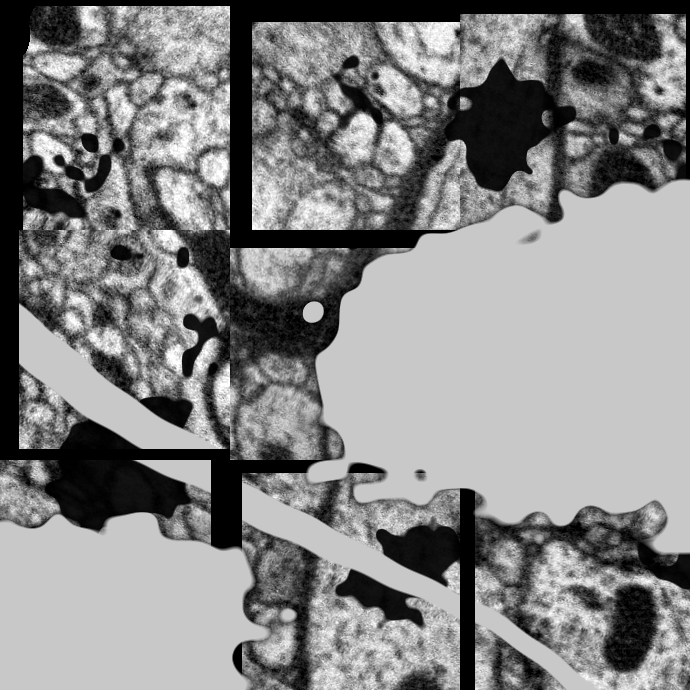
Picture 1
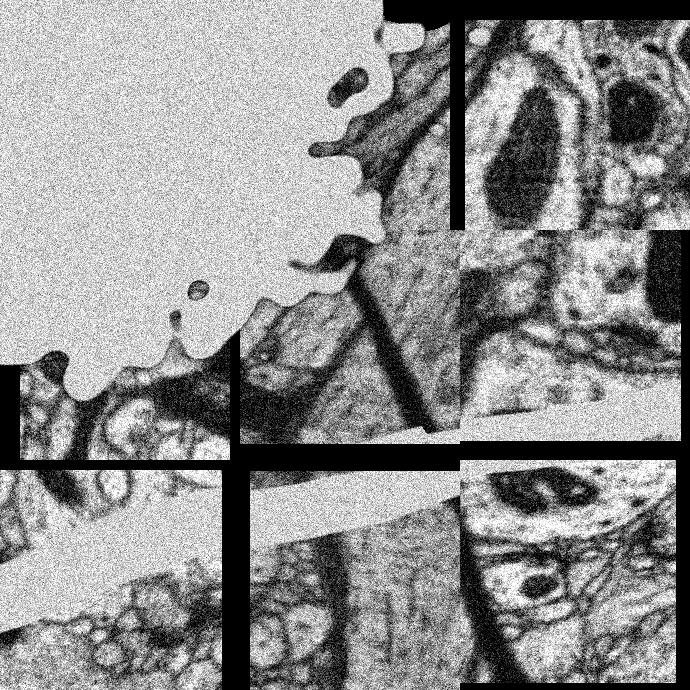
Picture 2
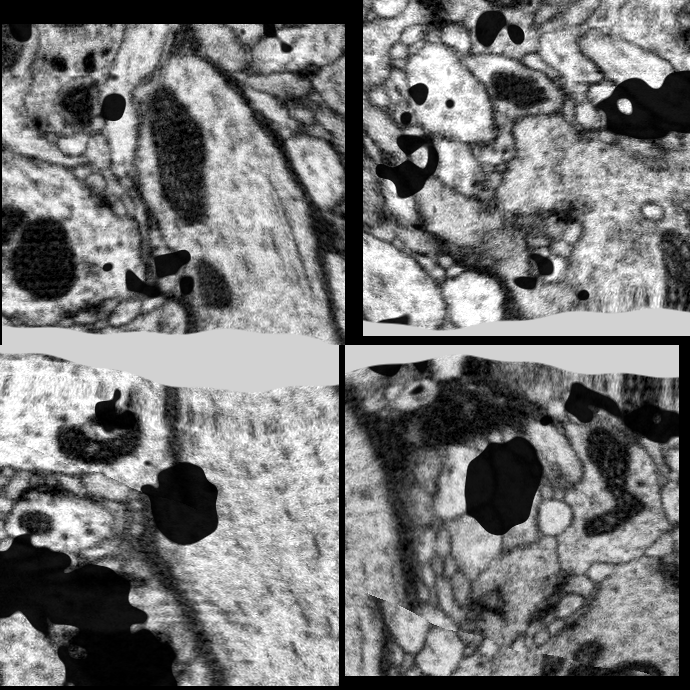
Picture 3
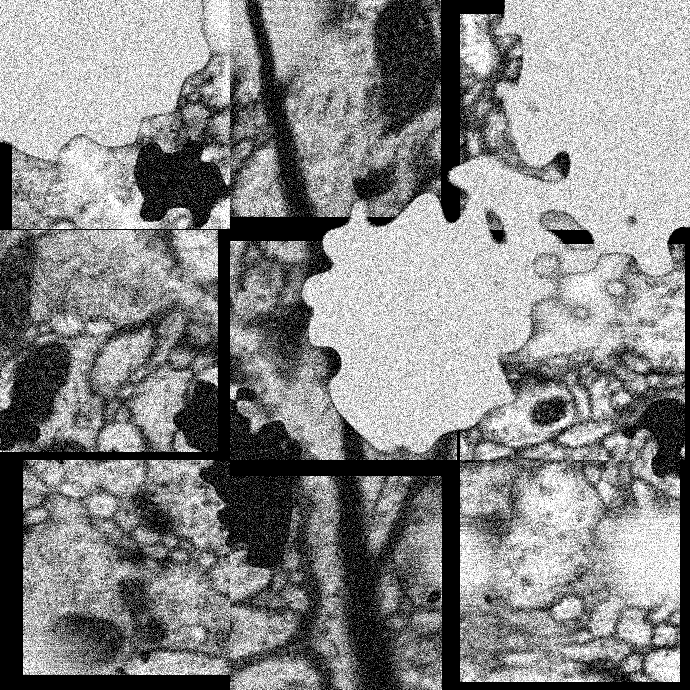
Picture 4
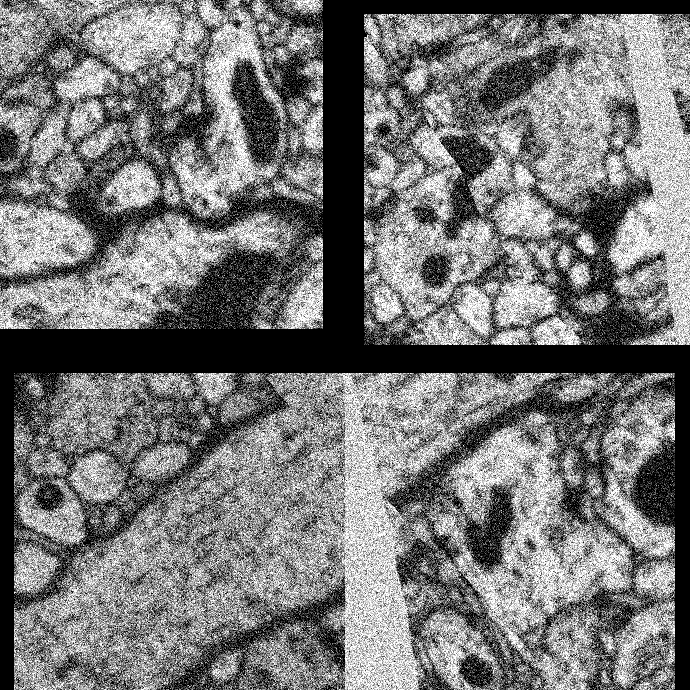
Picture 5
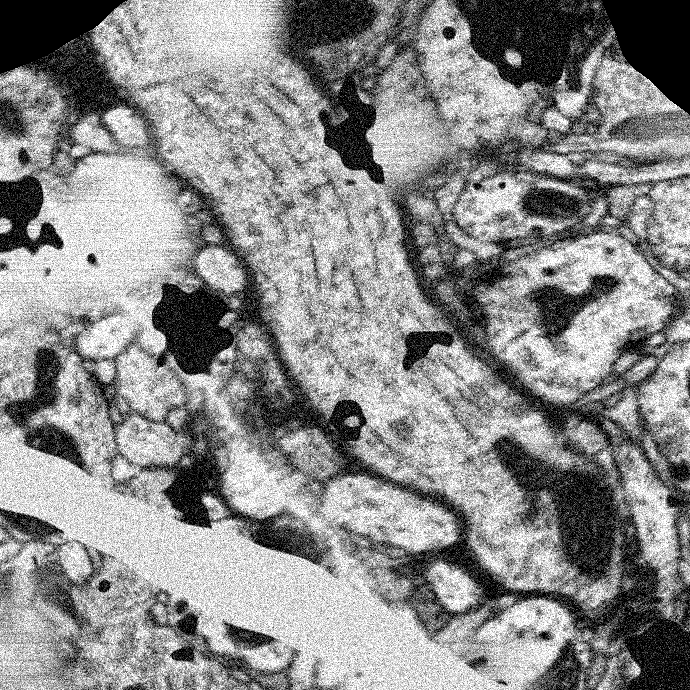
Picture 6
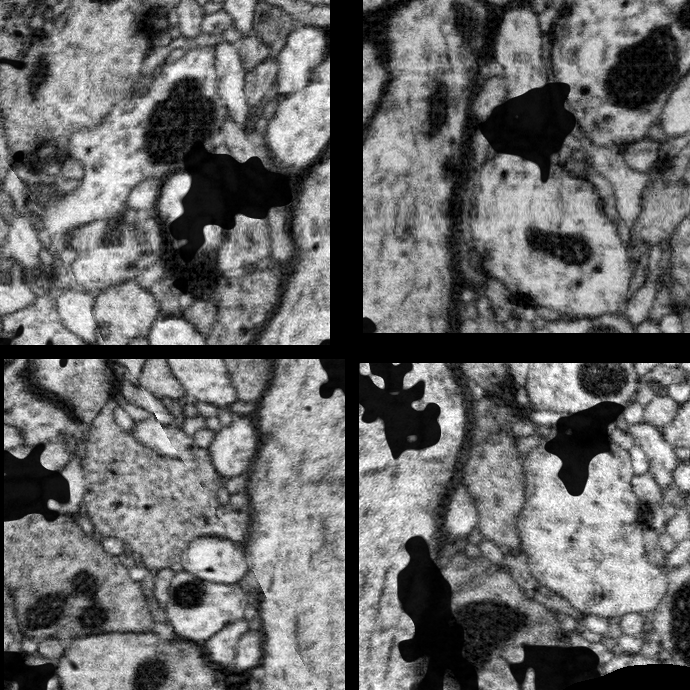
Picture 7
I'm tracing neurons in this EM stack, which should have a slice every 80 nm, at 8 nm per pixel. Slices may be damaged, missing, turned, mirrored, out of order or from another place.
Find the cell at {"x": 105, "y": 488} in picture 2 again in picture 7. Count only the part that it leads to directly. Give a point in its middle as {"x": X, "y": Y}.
{"x": 156, "y": 435}

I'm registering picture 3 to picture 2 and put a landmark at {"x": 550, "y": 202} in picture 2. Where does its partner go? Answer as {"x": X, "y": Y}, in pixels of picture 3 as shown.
{"x": 154, "y": 163}

